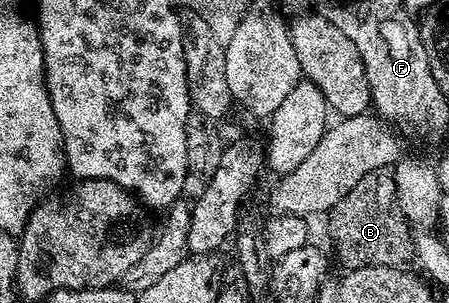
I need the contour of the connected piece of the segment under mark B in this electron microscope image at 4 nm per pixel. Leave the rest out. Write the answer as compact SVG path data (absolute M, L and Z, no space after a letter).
M392 171L371 172L360 178L354 188L351 188L342 200L328 211L327 219L329 219L329 236L337 243L337 252L341 255L342 262L346 264L344 266L346 269L366 268L376 264L395 268L408 265L408 260L414 259L415 236L413 232L408 232L410 229L400 213Z

